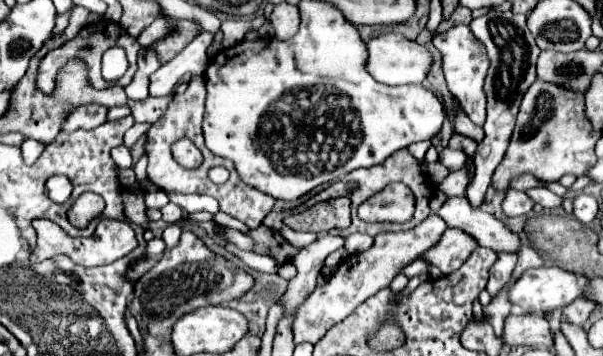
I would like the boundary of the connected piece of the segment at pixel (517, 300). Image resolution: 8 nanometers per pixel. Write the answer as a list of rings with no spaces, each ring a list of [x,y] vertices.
[[[539,267],[525,271],[511,287],[509,297],[525,313],[541,315],[573,303],[583,297],[581,293],[583,289],[573,273],[559,267]]]

